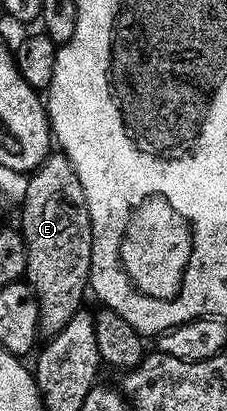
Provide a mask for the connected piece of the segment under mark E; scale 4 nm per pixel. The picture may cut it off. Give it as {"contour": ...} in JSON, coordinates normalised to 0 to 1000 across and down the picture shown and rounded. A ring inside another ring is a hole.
{"contour":[[[229,367],[115,438],[93,543],[119,601],[110,681],[163,715],[176,810],[220,822],[286,803],[286,783],[370,747],[366,718],[388,718],[401,679],[410,560],[357,433],[273,370]]]}

